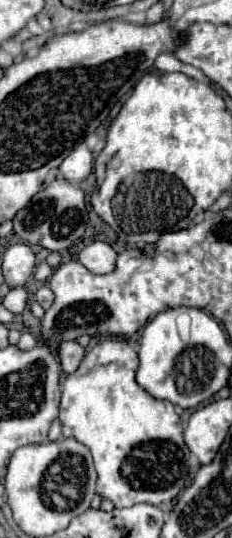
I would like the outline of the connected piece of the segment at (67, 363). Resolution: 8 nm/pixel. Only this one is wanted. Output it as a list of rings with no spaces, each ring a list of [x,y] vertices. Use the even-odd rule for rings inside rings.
[[[62,341],[58,345],[58,355],[64,373],[74,373],[84,357],[84,347],[80,347],[76,341]]]

